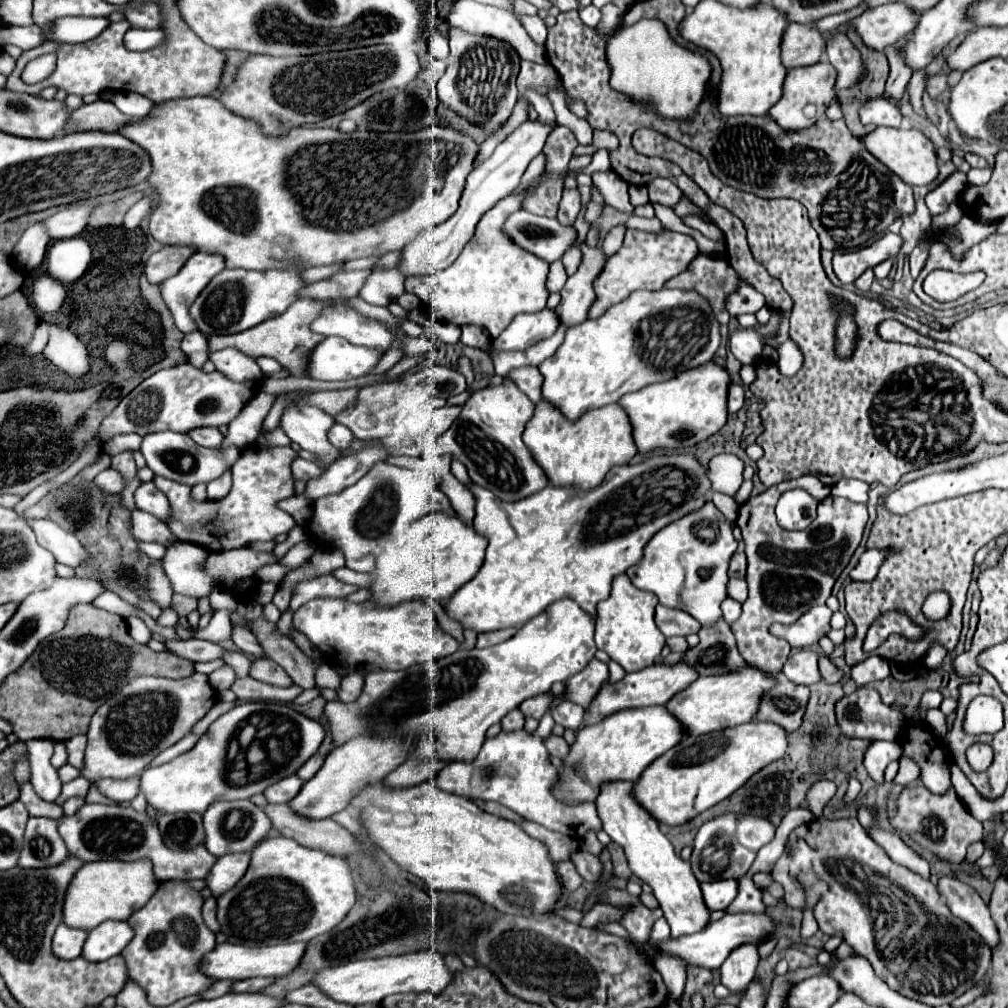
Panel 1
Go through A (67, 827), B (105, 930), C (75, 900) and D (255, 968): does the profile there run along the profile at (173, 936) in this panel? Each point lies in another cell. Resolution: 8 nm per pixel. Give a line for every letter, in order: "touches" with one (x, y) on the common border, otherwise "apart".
A: touches (174, 879)
B: touches (131, 938)
C: touches (145, 904)
D: touches (200, 965)

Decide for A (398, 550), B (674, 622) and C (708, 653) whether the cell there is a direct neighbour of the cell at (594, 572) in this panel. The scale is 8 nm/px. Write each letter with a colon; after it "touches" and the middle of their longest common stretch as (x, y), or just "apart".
A: touches (483, 560)
B: apart
C: apart

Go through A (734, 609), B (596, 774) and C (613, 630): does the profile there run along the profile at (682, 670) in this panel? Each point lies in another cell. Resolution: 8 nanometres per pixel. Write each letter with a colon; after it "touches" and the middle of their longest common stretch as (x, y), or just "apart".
A: apart
B: touches (623, 709)
C: touches (641, 668)

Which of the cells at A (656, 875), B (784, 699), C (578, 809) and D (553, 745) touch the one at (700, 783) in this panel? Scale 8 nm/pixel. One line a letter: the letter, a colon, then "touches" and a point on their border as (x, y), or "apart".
A: touches (642, 805)
B: touches (774, 722)
C: apart
D: apart

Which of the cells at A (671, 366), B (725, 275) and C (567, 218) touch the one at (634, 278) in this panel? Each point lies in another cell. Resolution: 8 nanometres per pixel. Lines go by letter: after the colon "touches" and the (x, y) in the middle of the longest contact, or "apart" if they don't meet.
A: touches (625, 299)
B: touches (682, 271)
C: apart

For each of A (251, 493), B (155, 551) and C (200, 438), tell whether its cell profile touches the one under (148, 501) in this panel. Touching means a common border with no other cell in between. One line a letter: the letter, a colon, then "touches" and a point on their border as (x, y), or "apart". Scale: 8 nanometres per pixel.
A: touches (164, 496)
B: apart
C: apart

